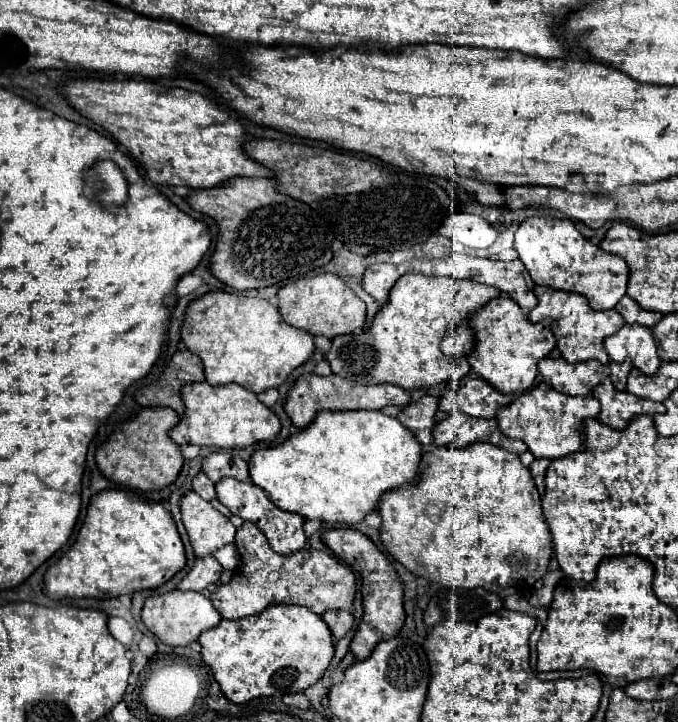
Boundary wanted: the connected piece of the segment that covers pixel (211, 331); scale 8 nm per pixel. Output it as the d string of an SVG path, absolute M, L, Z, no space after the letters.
M220 289L208 291L186 307L180 337L202 359L210 385L238 383L252 393L282 385L314 353L312 335L288 325L276 305L262 297L246 297Z

